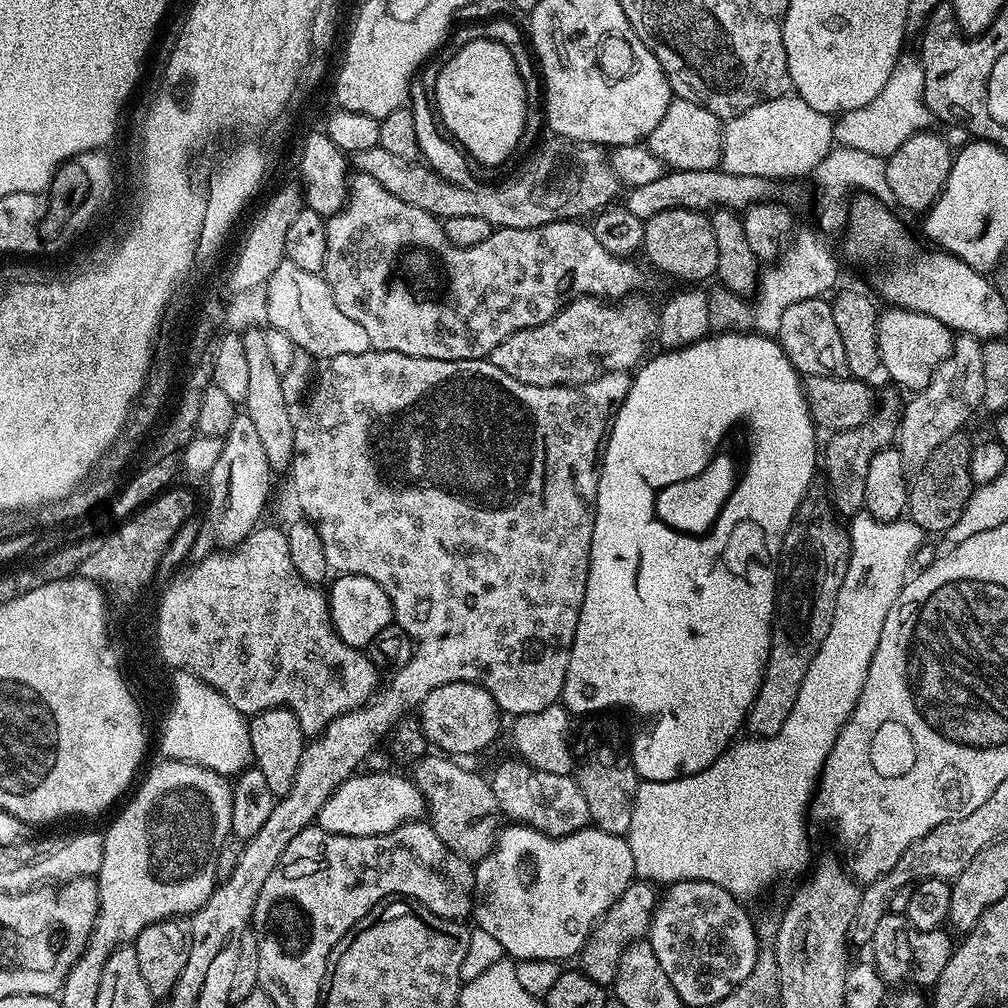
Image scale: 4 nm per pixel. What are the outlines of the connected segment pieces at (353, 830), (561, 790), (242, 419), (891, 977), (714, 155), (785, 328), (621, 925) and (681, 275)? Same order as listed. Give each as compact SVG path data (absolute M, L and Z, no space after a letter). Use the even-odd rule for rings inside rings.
M390 772L362 773L353 773L329 796L317 814L320 828L339 836L374 837L425 815L424 797L409 777Z
M519 758L511 759L502 761L490 775L494 797L509 821L552 837L574 834L589 827L586 798L582 798L582 790L571 775L546 774L546 770L532 768Z
M237 414L228 433L222 437L224 445L218 454L218 462L214 462L212 471L206 477L206 483L212 493L208 496L207 523L211 524L216 535L216 543L220 546L235 546L241 544L252 533L253 528L261 523L260 515L268 504L268 495L272 492L272 479L274 473L270 462L266 462L266 453L258 435L254 421L246 414Z
M888 912L874 929L870 960L876 965L878 974L888 986L904 984L900 986L912 985L920 990L931 989L938 982L942 970L946 970L946 962L950 962L952 957L954 940L946 933L944 930L923 932L913 928L907 915Z
M674 98L669 102L666 114L662 114L662 122L658 122L648 136L646 147L669 169L710 172L721 167L724 127L721 117L710 114L710 110L689 100Z
M827 299L794 302L794 306L788 307L782 313L778 325L778 339L792 365L805 377L848 376L846 350L842 350L842 338L838 334L838 326L834 326L832 305Z
M643 878L632 880L620 899L597 920L595 928L589 934L588 940L578 955L579 971L589 976L595 984L611 985L613 978L616 977L618 962L624 949L631 941L647 937L648 927L652 921L652 911L658 903L658 888L656 892L656 887L655 883Z
M667 208L654 214L649 220L644 221L644 234L642 242L643 255L648 255L648 260L660 272L673 276L680 282L704 282L716 276L718 266L718 247L714 240L714 230L711 228L709 217L702 212L686 210L685 208Z

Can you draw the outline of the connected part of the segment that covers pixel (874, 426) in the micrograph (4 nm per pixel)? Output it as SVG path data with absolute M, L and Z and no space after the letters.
M881 407L877 414L867 420L862 426L851 430L835 432L829 437L829 444L822 452L822 466L826 468L826 480L831 494L828 494L833 511L839 517L850 520L863 509L866 473L870 468L870 460L874 455L889 447L898 434L898 418L896 412L890 408Z

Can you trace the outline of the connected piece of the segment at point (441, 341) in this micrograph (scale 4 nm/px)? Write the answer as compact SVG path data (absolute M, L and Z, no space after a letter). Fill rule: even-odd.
M356 172L351 177L348 189L348 200L342 210L338 210L326 220L326 262L324 263L323 278L334 294L334 302L338 302L338 310L346 314L346 318L354 318L362 330L366 330L372 348L377 352L397 352L410 354L418 358L438 358L439 360L483 360L491 357L494 346L510 334L518 330L526 330L534 326L542 326L542 322L550 322L564 309L569 300L577 300L579 296L594 296L597 300L619 302L625 296L635 293L636 288L643 282L644 276L631 259L610 254L598 238L594 238L591 227L580 220L556 220L541 228L496 228L486 238L486 242L478 242L478 246L454 246L450 238L446 238L443 223L426 210L418 210L418 206L410 206L410 202L402 202L402 198L394 198L386 186L378 186L374 178L365 172Z

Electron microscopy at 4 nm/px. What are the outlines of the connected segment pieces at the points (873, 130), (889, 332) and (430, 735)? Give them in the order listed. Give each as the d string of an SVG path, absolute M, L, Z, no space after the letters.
M901 55L890 74L890 82L882 86L882 94L878 94L874 102L835 117L833 138L839 147L887 158L906 142L906 138L929 127L930 113L924 101L924 66L919 55L908 55Z
M891 306L885 309L880 312L878 322L880 367L885 373L888 371L894 383L909 388L909 393L918 393L928 385L936 367L950 354L954 333L938 322L938 318L930 318L930 314Z
M471 680L450 682L446 686L438 686L426 694L418 709L418 727L424 739L433 749L447 754L452 758L464 758L488 748L496 740L500 732L500 707L494 698L480 684Z

